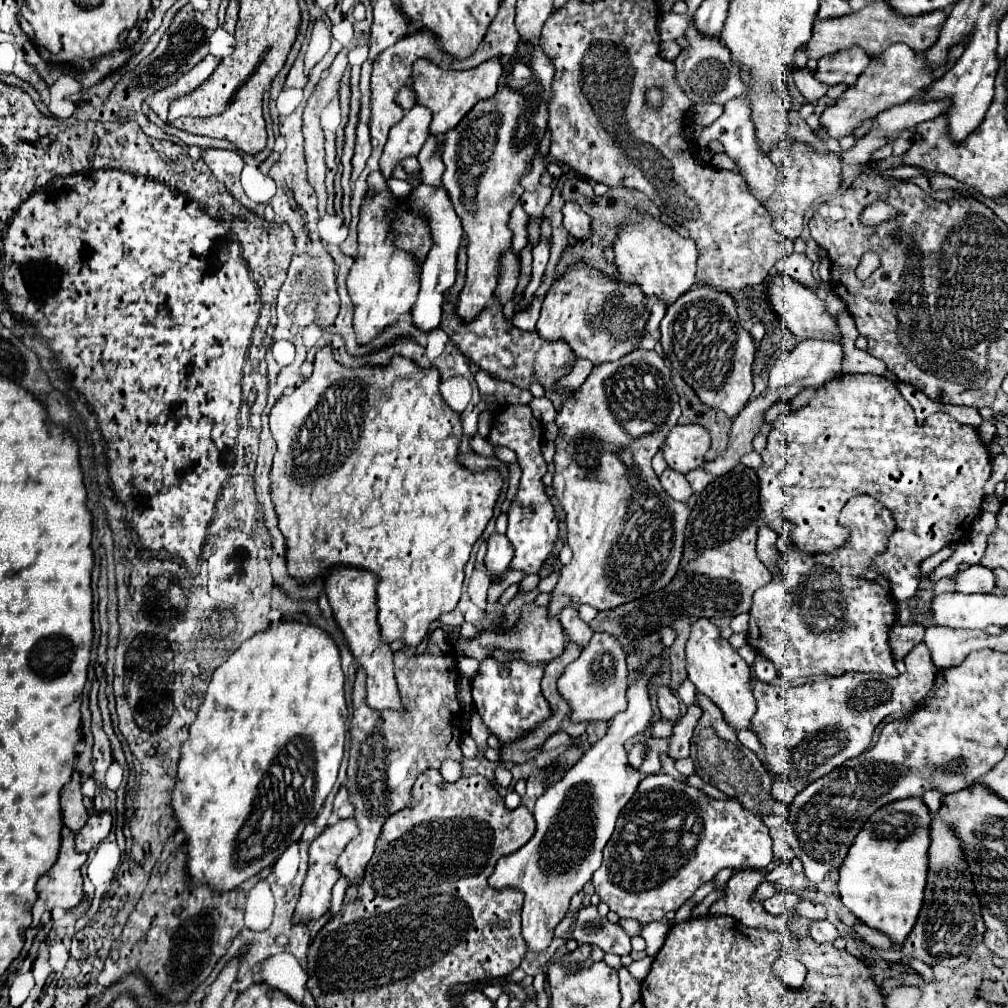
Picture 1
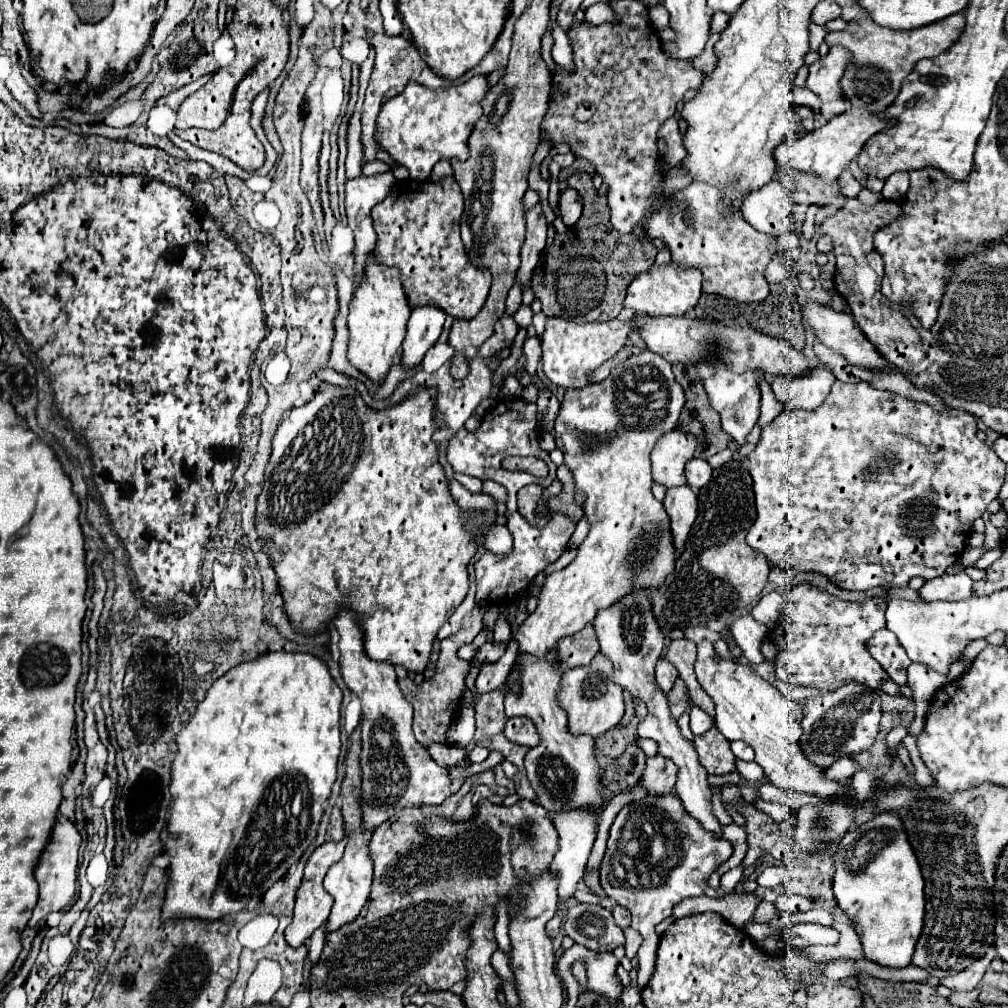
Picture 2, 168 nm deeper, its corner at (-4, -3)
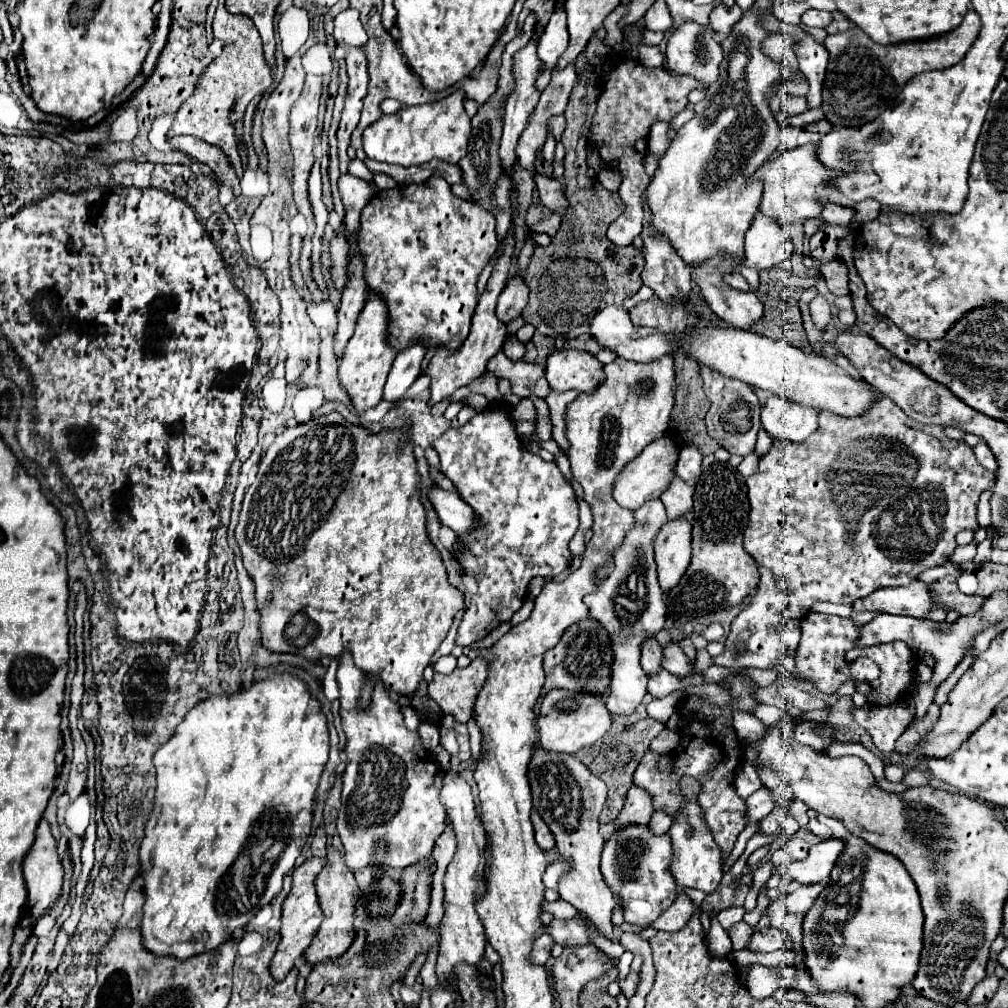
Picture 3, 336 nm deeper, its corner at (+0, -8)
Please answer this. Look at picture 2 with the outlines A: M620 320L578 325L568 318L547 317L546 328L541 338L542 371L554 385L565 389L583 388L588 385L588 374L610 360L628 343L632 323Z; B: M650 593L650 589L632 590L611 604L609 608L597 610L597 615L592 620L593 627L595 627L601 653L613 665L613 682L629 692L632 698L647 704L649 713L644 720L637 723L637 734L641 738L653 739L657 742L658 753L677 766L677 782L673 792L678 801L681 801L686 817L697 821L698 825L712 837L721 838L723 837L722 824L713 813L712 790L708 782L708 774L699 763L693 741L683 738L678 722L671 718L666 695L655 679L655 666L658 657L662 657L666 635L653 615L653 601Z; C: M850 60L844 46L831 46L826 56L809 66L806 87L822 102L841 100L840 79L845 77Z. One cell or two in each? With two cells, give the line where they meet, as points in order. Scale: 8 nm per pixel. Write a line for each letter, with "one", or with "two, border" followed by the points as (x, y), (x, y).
A: one
B: one
C: one

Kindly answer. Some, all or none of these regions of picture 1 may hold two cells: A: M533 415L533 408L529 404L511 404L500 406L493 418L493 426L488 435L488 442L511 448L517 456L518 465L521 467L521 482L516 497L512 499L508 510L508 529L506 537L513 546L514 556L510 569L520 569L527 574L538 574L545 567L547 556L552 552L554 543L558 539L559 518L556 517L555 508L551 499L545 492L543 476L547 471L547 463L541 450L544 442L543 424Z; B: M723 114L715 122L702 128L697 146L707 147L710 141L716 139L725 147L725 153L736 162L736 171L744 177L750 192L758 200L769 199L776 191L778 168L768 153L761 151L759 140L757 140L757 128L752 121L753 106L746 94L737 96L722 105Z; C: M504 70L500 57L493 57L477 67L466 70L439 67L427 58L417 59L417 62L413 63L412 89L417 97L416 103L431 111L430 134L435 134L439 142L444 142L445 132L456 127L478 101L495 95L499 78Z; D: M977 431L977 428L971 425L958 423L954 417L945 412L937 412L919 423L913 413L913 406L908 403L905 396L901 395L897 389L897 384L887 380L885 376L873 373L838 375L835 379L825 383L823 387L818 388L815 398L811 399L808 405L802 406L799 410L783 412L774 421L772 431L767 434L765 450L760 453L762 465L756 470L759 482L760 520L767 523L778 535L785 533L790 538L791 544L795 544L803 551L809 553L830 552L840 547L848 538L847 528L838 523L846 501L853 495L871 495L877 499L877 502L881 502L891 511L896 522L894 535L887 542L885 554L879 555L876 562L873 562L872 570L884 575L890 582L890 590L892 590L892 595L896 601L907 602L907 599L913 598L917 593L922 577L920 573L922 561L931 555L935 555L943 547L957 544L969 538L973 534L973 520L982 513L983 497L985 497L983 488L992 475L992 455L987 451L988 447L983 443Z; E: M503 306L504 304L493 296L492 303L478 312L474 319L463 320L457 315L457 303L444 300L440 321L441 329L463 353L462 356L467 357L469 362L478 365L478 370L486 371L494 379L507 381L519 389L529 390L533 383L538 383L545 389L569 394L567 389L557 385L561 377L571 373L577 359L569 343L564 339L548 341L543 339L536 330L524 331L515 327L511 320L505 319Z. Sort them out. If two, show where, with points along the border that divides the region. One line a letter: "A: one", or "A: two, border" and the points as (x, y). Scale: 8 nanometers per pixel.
A: one
B: one
C: one
D: one
E: one

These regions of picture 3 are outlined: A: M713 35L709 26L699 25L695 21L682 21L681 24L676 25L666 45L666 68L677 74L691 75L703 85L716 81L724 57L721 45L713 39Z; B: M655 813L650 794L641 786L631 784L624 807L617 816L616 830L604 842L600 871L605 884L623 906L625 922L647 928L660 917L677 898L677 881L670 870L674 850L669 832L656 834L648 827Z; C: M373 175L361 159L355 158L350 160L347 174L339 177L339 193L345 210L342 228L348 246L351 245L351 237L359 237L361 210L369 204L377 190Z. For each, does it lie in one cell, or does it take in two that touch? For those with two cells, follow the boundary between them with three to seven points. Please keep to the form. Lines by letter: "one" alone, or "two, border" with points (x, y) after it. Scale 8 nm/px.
A: one
B: two, border (647, 824), (632, 823), (616, 828)
C: two, border (347, 172), (360, 178), (373, 183)

